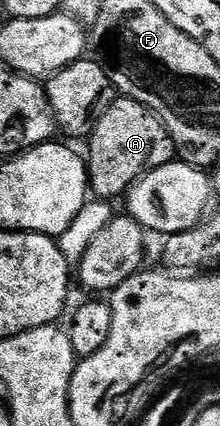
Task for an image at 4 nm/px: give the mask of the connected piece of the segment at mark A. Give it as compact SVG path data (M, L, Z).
M118 96L111 103L111 107L93 128L88 141L89 187L101 199L124 198L139 178L171 163L177 157L177 147L167 127L147 106L130 97Z

